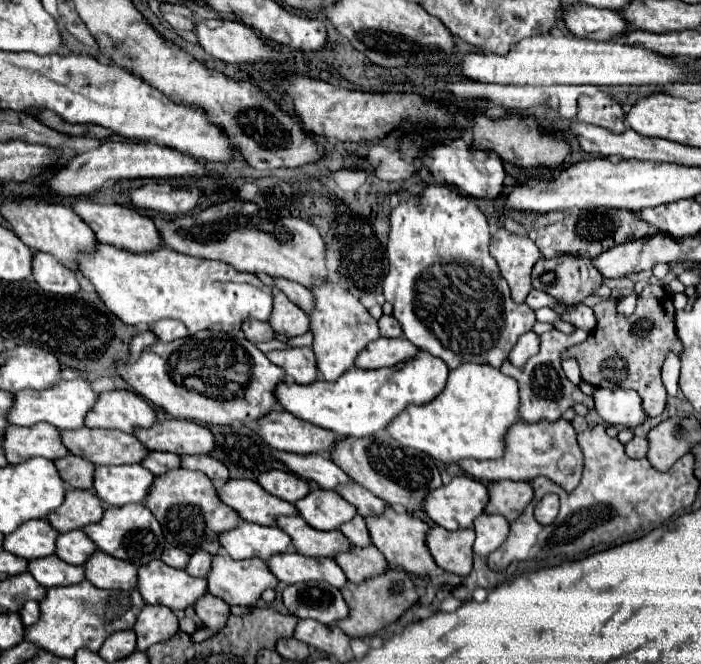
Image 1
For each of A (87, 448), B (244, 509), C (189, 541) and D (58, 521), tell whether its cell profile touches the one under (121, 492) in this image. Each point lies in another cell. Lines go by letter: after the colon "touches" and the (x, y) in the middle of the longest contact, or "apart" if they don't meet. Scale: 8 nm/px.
A: touches (117, 464)
B: apart
C: touches (149, 489)
D: touches (98, 497)

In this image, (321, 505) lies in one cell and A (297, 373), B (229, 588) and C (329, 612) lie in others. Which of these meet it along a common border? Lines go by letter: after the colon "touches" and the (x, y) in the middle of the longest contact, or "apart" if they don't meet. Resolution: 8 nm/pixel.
A: apart
B: apart
C: apart

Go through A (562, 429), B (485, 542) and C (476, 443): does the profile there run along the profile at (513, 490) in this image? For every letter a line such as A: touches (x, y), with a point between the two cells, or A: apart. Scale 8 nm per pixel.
A: touches (509, 479)
B: touches (497, 513)
C: apart

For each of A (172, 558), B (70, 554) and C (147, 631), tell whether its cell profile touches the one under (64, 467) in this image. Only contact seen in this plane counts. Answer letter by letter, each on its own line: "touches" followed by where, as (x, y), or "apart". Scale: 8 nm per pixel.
A: apart
B: apart
C: apart

